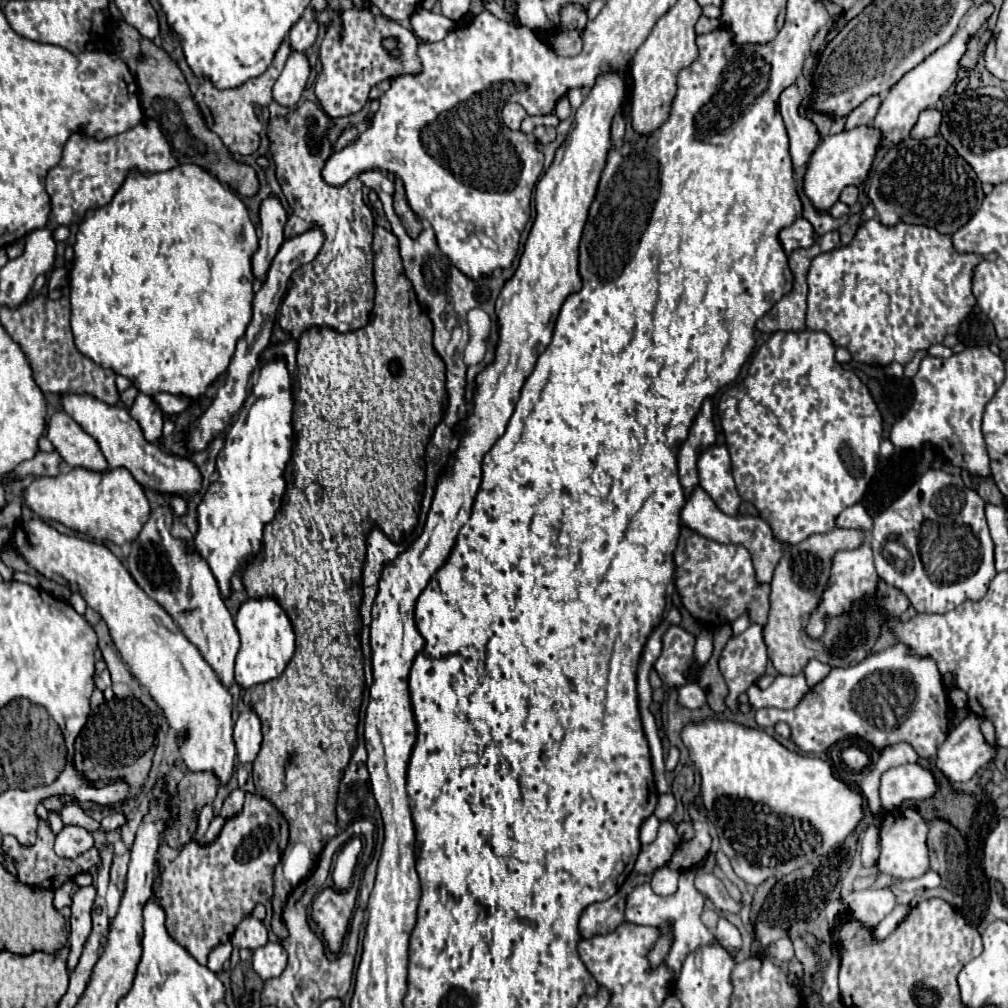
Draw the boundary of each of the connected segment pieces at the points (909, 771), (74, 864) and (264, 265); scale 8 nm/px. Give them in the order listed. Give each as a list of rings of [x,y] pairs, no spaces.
[[[900,764],[880,776],[882,808],[898,808],[904,800],[928,800],[934,796],[938,778],[920,764]]]
[[[40,820],[40,828],[38,828],[38,840],[36,840],[34,846],[26,848],[26,846],[20,846],[14,836],[4,836],[4,838],[2,838],[2,850],[14,860],[16,870],[18,870],[18,880],[20,880],[22,884],[38,886],[38,888],[44,888],[44,890],[56,890],[56,888],[60,888],[66,880],[74,878],[74,876],[80,874],[80,872],[88,872],[90,868],[94,868],[94,866],[100,862],[100,856],[98,856],[96,848],[84,852],[82,856],[78,856],[78,858],[74,858],[74,860],[56,856],[56,852],[54,852],[54,834],[52,834],[50,826],[48,826],[46,822],[42,822],[42,820]]]
[[[268,196],[266,200],[262,200],[260,204],[260,230],[262,230],[260,248],[252,256],[252,272],[258,280],[264,280],[272,258],[276,256],[276,252],[280,250],[284,242],[282,230],[284,230],[286,218],[288,214],[276,196]]]

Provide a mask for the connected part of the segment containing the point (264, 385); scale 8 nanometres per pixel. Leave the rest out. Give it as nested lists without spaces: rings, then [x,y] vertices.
[[[286,360],[264,362],[236,422],[226,430],[224,448],[216,458],[218,480],[208,486],[198,504],[196,554],[208,562],[222,598],[230,596],[230,580],[242,570],[246,558],[260,550],[262,530],[282,504],[286,490],[284,470],[292,454],[292,406],[292,380]]]

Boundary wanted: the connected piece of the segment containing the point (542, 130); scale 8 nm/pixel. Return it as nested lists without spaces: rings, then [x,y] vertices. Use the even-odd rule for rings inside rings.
[[[538,126],[534,130],[534,136],[538,138],[538,142],[548,144],[548,142],[552,142],[556,138],[556,128],[554,126]]]

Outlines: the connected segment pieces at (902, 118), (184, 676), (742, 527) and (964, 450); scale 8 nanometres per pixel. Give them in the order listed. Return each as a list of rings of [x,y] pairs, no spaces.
[[[990,2],[982,4],[982,6],[976,6],[972,8],[960,28],[956,30],[956,34],[952,36],[952,40],[948,44],[944,44],[942,48],[938,48],[938,52],[932,52],[922,64],[918,64],[918,68],[912,68],[898,84],[894,84],[894,88],[890,88],[890,92],[884,96],[882,100],[882,106],[878,110],[878,116],[874,118],[872,126],[876,128],[882,128],[882,134],[884,134],[884,140],[882,140],[882,146],[894,146],[898,144],[904,136],[910,134],[912,126],[916,124],[918,120],[918,114],[926,108],[932,108],[940,96],[956,82],[958,78],[958,70],[960,70],[960,60],[962,56],[966,54],[968,50],[968,42],[970,38],[978,32],[978,28],[992,16],[994,12],[994,6]]]
[[[36,516],[28,524],[20,522],[16,526],[12,544],[24,556],[24,560],[32,568],[36,568],[44,578],[80,592],[82,598],[86,600],[86,604],[104,618],[104,622],[108,624],[110,636],[114,640],[114,646],[120,652],[122,660],[132,670],[136,680],[150,692],[150,696],[156,700],[156,704],[164,710],[168,724],[174,728],[178,746],[180,746],[180,754],[182,754],[182,760],[188,766],[188,770],[214,772],[218,776],[220,786],[226,786],[234,774],[234,758],[236,758],[236,746],[232,740],[232,728],[234,728],[232,696],[220,684],[220,678],[210,668],[210,664],[202,658],[198,648],[194,648],[194,644],[184,636],[184,632],[178,628],[178,624],[170,618],[170,614],[158,602],[154,602],[152,598],[146,596],[146,592],[134,582],[130,572],[124,568],[124,564],[104,544],[96,544],[92,540],[82,540],[78,536],[64,536]]]
[[[696,486],[682,508],[680,520],[682,520],[682,526],[690,528],[692,532],[698,532],[704,538],[710,538],[710,540],[716,540],[722,544],[742,544],[752,554],[758,584],[768,584],[772,580],[772,572],[774,572],[778,560],[782,558],[786,544],[782,544],[774,538],[772,528],[760,516],[728,516],[722,510],[718,510],[714,500],[710,500],[710,496],[700,486]]]
[[[984,346],[966,348],[964,352],[954,354],[950,358],[926,356],[920,364],[918,374],[912,378],[914,392],[916,392],[914,404],[906,412],[906,416],[902,416],[902,420],[898,420],[898,424],[892,426],[890,442],[896,448],[920,448],[924,442],[936,444],[954,466],[966,468],[970,474],[990,476],[990,460],[988,460],[988,452],[982,436],[982,416],[984,416],[986,404],[992,400],[992,396],[1002,386],[1002,382],[1004,382],[1004,362],[1000,360],[1000,356],[992,354]]]

